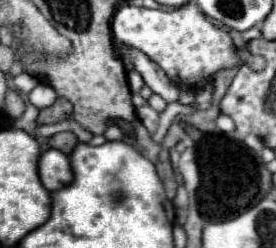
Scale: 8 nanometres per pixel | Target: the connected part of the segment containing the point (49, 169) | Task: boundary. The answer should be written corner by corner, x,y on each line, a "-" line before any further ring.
48,149
40,153
38,159
38,175
46,191
58,191
72,181
68,157
58,149

